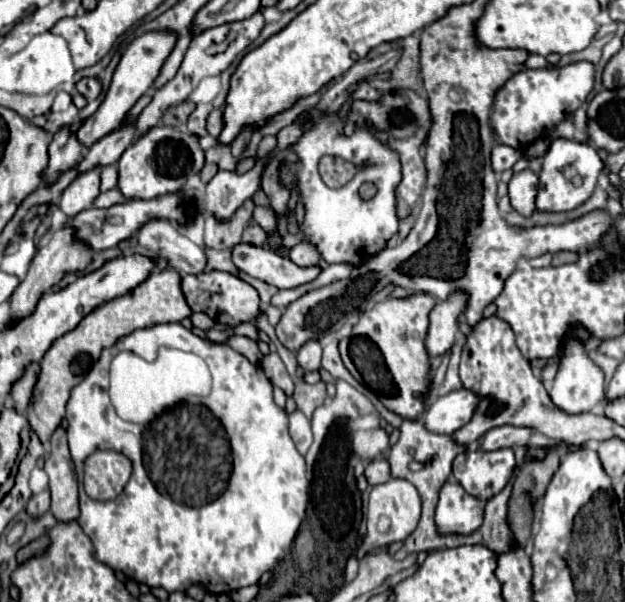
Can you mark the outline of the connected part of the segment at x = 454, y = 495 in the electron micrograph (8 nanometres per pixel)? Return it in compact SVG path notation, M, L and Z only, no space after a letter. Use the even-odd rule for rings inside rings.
M447 481L439 493L435 523L441 533L467 535L479 529L483 521L483 505L455 481Z

